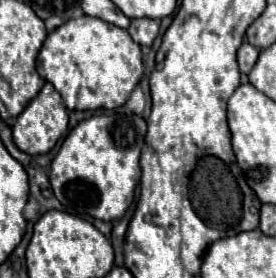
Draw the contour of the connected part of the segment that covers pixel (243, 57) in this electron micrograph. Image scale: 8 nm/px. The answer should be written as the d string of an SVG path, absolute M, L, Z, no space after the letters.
M245 41L237 51L237 61L239 61L241 73L249 73L253 69L253 65L257 63L257 57L259 57L259 49Z

